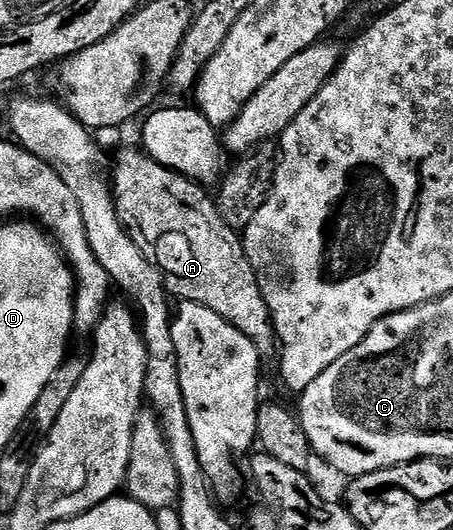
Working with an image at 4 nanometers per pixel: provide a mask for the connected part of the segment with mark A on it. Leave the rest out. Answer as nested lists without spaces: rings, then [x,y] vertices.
[[[124,147],[117,153],[116,159],[114,155],[114,170],[111,172],[112,177],[112,194],[116,196],[116,212],[119,214],[124,228],[128,230],[128,235],[142,249],[142,253],[146,256],[154,266],[160,270],[164,278],[164,288],[168,290],[169,296],[175,297],[177,300],[185,303],[197,303],[198,305],[206,305],[206,309],[214,309],[214,313],[218,313],[218,317],[222,317],[226,321],[230,321],[230,325],[234,325],[234,329],[238,329],[242,333],[246,333],[246,337],[250,337],[250,341],[258,349],[261,360],[275,360],[278,355],[278,344],[276,341],[276,326],[272,324],[272,314],[266,305],[266,297],[262,297],[262,289],[258,285],[258,277],[254,273],[254,269],[250,265],[250,261],[244,252],[244,240],[241,232],[235,227],[231,227],[224,220],[220,212],[217,200],[207,195],[209,193],[200,183],[193,179],[188,179],[182,173],[175,171],[161,161],[159,158],[151,159],[144,151],[139,151],[136,147]]]

